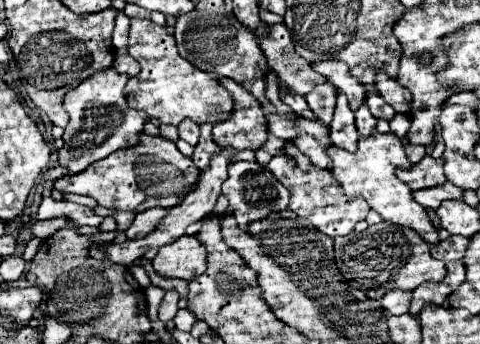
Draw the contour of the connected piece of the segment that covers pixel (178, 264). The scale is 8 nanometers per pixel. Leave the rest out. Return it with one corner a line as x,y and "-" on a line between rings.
182,235
174,243
160,247
152,265
162,277
190,281
206,271
206,249
196,235

